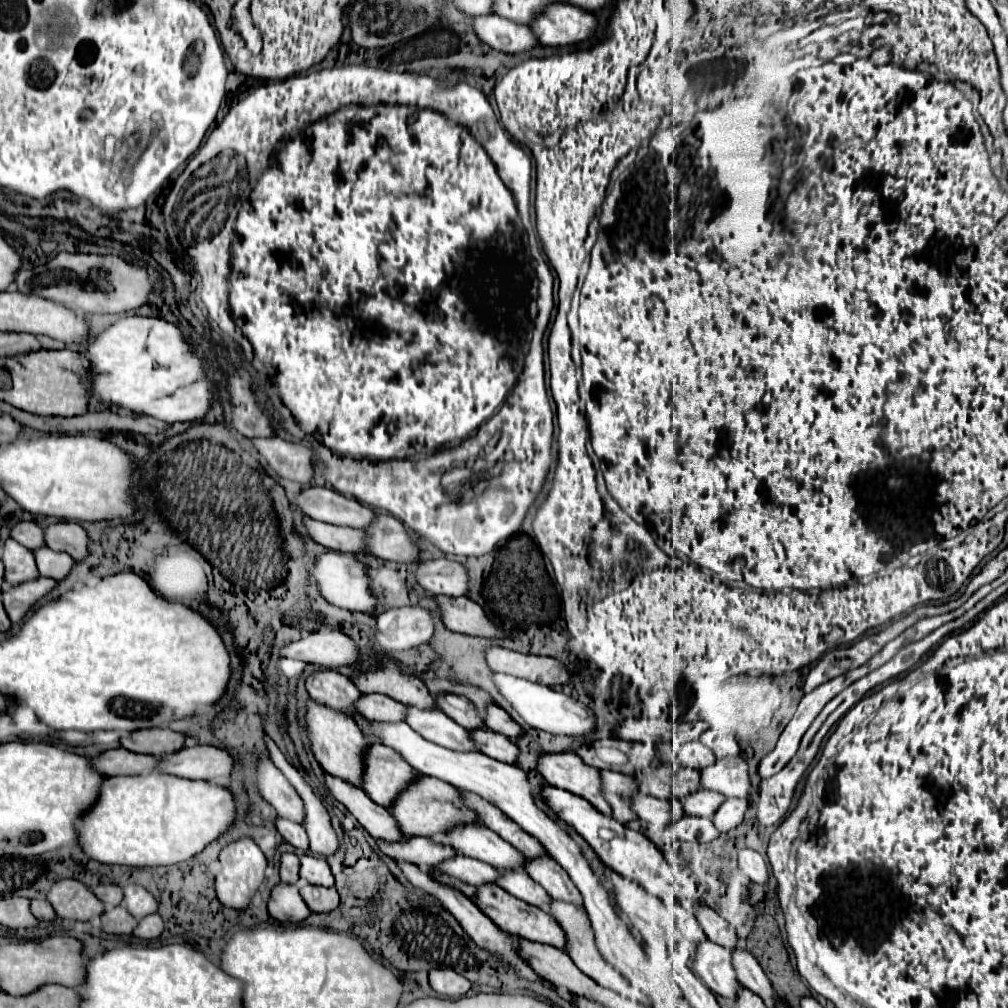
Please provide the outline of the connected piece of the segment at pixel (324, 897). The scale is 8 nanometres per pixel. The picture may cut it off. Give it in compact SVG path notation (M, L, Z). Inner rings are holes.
M299 882L299 894L311 912L333 912L339 906L339 894L335 888L311 886L307 882Z

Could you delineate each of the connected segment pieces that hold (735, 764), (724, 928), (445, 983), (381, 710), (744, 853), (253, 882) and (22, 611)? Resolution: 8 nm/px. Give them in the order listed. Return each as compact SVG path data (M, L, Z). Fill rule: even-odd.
M721 758L713 766L701 772L703 786L725 796L749 798L751 796L751 778L749 766L743 758Z
M691 906L691 910L695 912L703 932L707 934L707 938L719 946L725 946L725 948L741 948L743 942L737 938L737 934L733 932L733 928L729 926L727 920L723 920L717 912L713 912L709 906Z
M441 968L431 970L429 982L431 988L445 998L461 998L471 988L471 982L465 976L457 974L455 970L441 970Z
M365 694L357 702L357 710L373 722L403 722L407 714L407 706L385 694Z
M743 848L743 850L739 850L737 860L739 860L741 870L743 870L753 882L763 884L763 886L769 882L769 870L767 870L767 864L765 864L765 860L763 860L763 856L761 856L759 852L749 850L749 848Z
M241 838L237 842L227 844L221 854L221 872L215 878L215 886L217 886L217 898L223 906L233 908L233 910L247 910L251 904L253 894L259 890L259 886L265 880L265 866L267 860L261 852L261 848L251 840L251 838Z
M41 576L35 582L23 582L23 586L15 586L11 590L3 592L3 606L5 606L11 622L19 624L25 618L25 614L31 610L31 606L39 598L47 596L55 586L57 586L55 580Z

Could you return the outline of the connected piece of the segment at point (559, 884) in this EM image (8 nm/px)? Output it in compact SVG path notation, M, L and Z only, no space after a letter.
M545 856L545 858L527 860L525 870L535 882L539 882L547 890L547 894L553 900L563 900L563 902L571 902L571 904L583 902L577 886L571 882L567 872L553 858Z

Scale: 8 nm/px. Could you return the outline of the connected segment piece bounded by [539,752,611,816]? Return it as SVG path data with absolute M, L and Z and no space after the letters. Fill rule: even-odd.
M575 752L543 754L539 758L539 772L551 786L573 792L589 800L605 816L611 816L611 806L603 796L599 770L587 766Z

